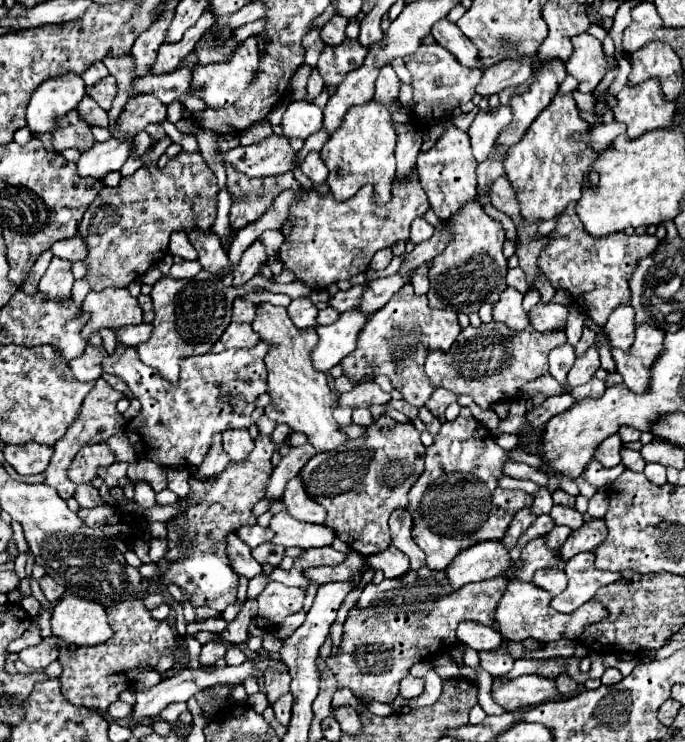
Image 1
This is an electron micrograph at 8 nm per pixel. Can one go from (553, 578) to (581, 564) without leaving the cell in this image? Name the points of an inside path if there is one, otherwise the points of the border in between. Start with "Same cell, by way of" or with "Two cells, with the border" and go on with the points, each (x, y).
Two cells, with the border (553, 596), (560, 595), (560, 593), (563, 593), (566, 590), (569, 579), (563, 568)

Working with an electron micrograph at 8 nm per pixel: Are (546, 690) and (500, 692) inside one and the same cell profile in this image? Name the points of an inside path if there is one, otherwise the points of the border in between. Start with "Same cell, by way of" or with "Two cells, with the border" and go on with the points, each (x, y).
Same cell, by way of (532, 696)

